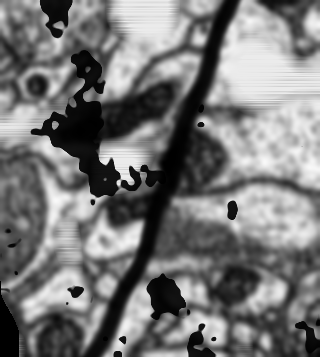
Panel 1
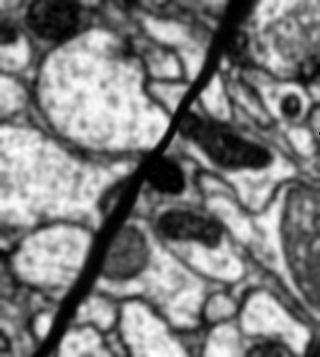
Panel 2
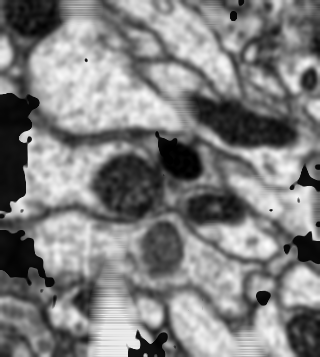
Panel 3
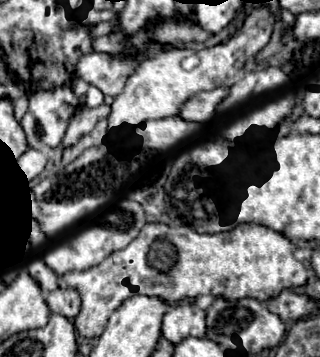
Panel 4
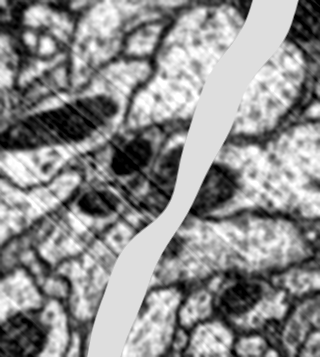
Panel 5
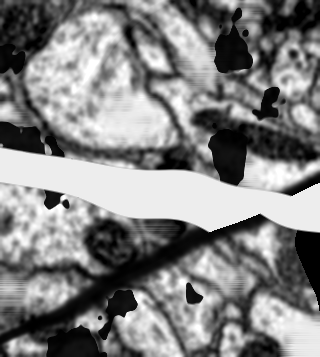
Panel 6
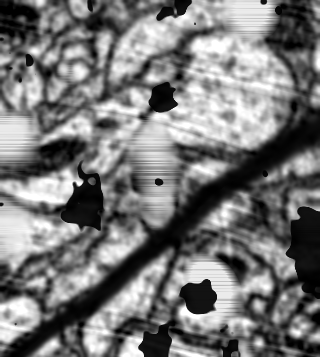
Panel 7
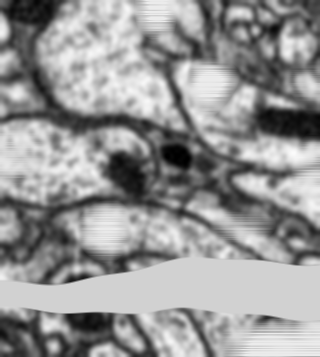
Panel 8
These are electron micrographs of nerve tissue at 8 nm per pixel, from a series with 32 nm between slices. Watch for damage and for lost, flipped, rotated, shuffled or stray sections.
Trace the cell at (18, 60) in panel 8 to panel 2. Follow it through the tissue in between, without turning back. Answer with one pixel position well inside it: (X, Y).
(5, 96)

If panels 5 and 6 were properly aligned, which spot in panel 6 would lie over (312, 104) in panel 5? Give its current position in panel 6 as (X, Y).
(9, 109)

